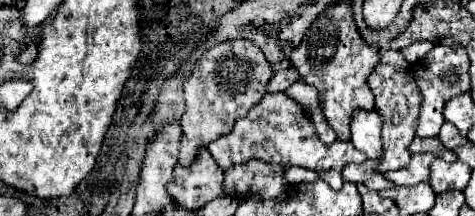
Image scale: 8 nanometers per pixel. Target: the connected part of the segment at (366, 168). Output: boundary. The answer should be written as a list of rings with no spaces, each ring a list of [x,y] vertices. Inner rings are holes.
[[[365,160],[363,164],[347,164],[343,168],[343,178],[347,182],[363,182],[371,190],[385,190],[393,188],[393,182],[389,182],[379,170],[377,160]]]

